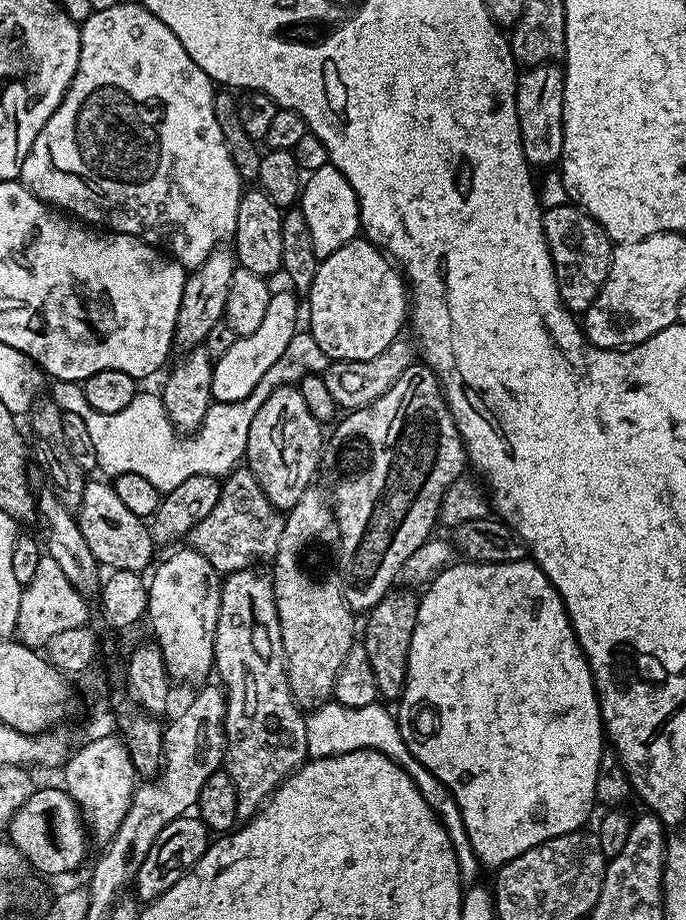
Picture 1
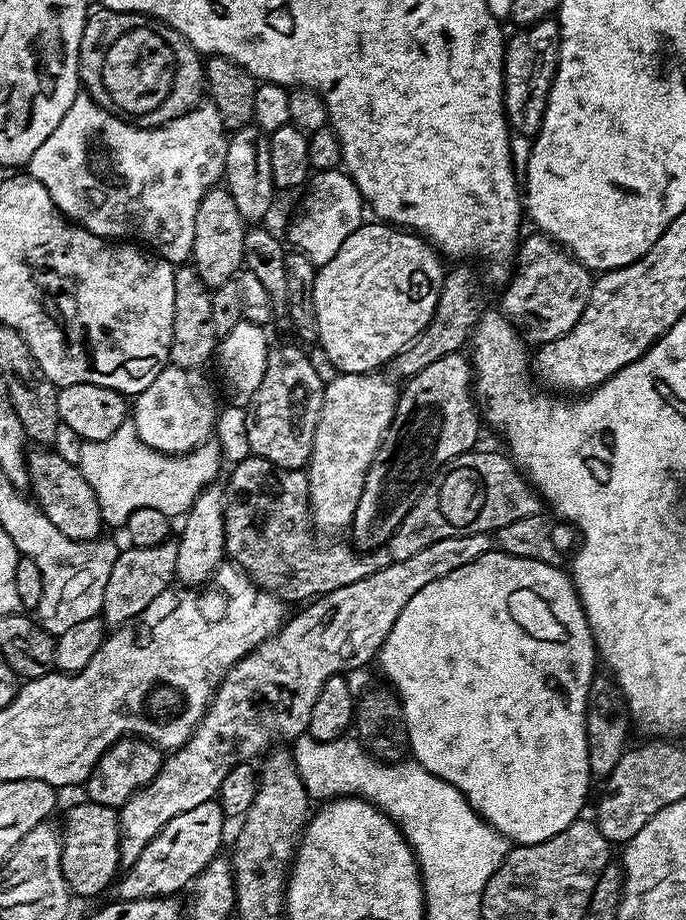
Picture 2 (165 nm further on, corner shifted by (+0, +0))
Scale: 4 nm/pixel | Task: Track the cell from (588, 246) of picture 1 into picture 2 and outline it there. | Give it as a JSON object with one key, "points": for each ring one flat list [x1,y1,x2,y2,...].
{"points":[[543,234,535,235,525,235,520,241,514,257,516,273,504,292,502,312,522,329,533,345,539,346,562,338,562,334,569,332,574,322,582,318,582,310,586,310,586,302,590,302,594,276,556,241]]}

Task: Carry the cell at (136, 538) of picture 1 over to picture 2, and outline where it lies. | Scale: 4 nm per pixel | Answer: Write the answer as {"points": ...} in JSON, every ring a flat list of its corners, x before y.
{"points":[[33,447,28,452,28,483,40,511,50,518,50,522,54,522,54,526,58,526,58,530,62,530,62,534,66,534,66,538,95,540,101,535,100,528,105,527,105,522,100,506,94,490,77,465,68,464,66,458,59,456,51,447]]}

